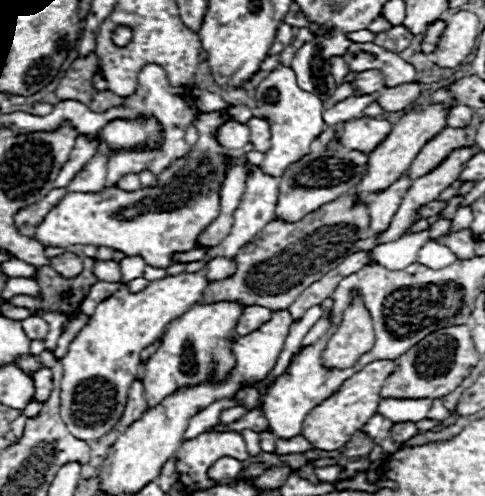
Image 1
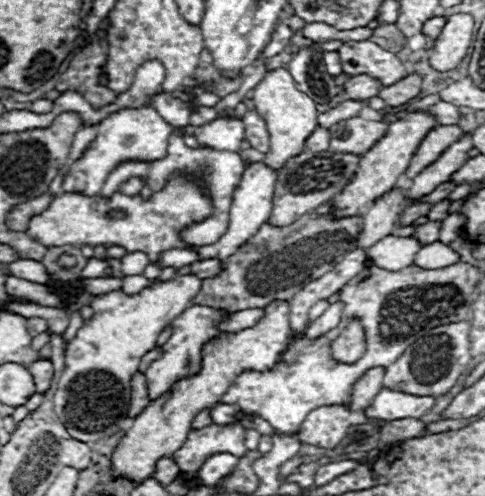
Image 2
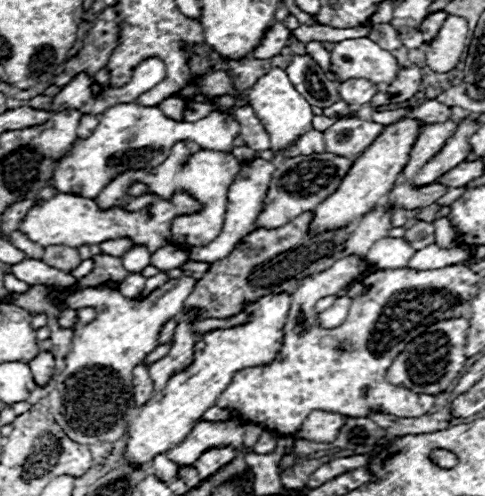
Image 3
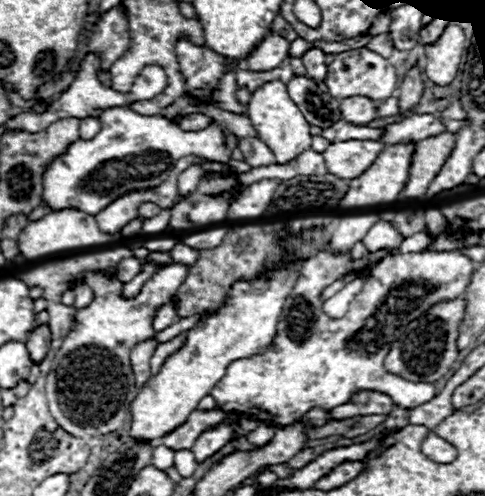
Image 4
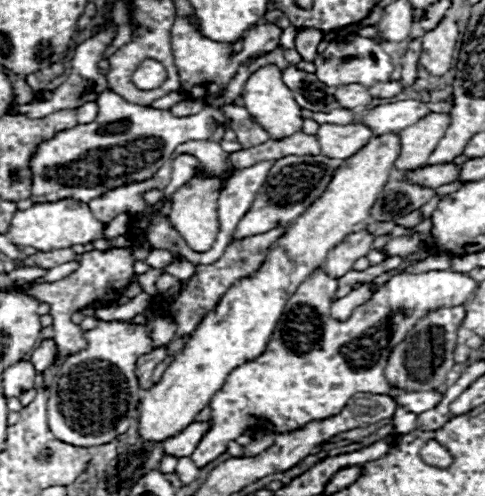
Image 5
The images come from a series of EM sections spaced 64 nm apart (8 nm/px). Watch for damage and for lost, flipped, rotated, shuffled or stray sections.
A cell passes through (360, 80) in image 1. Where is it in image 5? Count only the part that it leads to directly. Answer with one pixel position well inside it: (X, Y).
(349, 97)

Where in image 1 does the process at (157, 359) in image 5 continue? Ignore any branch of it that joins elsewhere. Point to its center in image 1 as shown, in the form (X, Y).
(136, 406)

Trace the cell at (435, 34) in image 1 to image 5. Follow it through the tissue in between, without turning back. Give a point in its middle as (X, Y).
(434, 14)

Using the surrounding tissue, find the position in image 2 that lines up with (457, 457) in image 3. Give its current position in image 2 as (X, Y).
(457, 457)

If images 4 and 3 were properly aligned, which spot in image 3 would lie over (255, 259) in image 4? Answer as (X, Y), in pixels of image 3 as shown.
(257, 270)

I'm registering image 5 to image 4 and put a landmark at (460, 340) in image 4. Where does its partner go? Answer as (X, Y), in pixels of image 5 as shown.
(462, 350)

